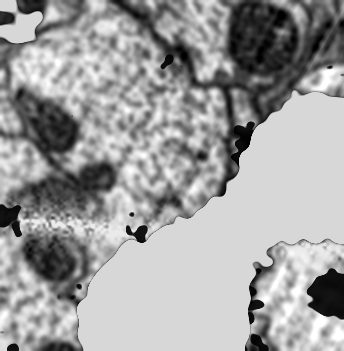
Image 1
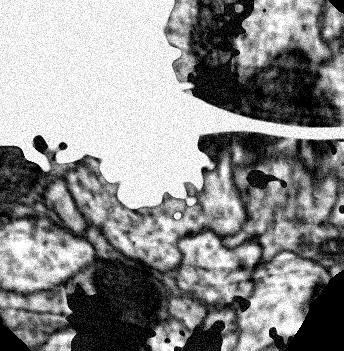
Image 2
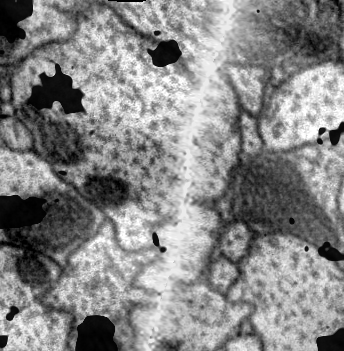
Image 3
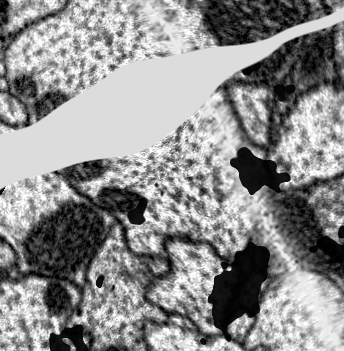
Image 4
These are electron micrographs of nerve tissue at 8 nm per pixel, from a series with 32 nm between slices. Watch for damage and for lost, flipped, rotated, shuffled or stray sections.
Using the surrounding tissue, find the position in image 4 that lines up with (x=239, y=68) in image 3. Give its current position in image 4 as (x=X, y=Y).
(x=243, y=90)

